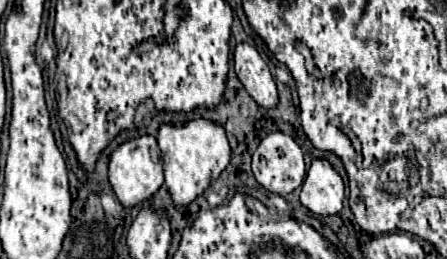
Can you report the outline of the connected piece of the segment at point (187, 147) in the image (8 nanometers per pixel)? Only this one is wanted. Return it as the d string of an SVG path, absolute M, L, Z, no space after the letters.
M206 118L188 120L182 126L160 124L158 144L162 150L164 178L166 188L174 198L176 206L188 206L198 194L202 194L228 166L230 162L230 144L222 124Z

